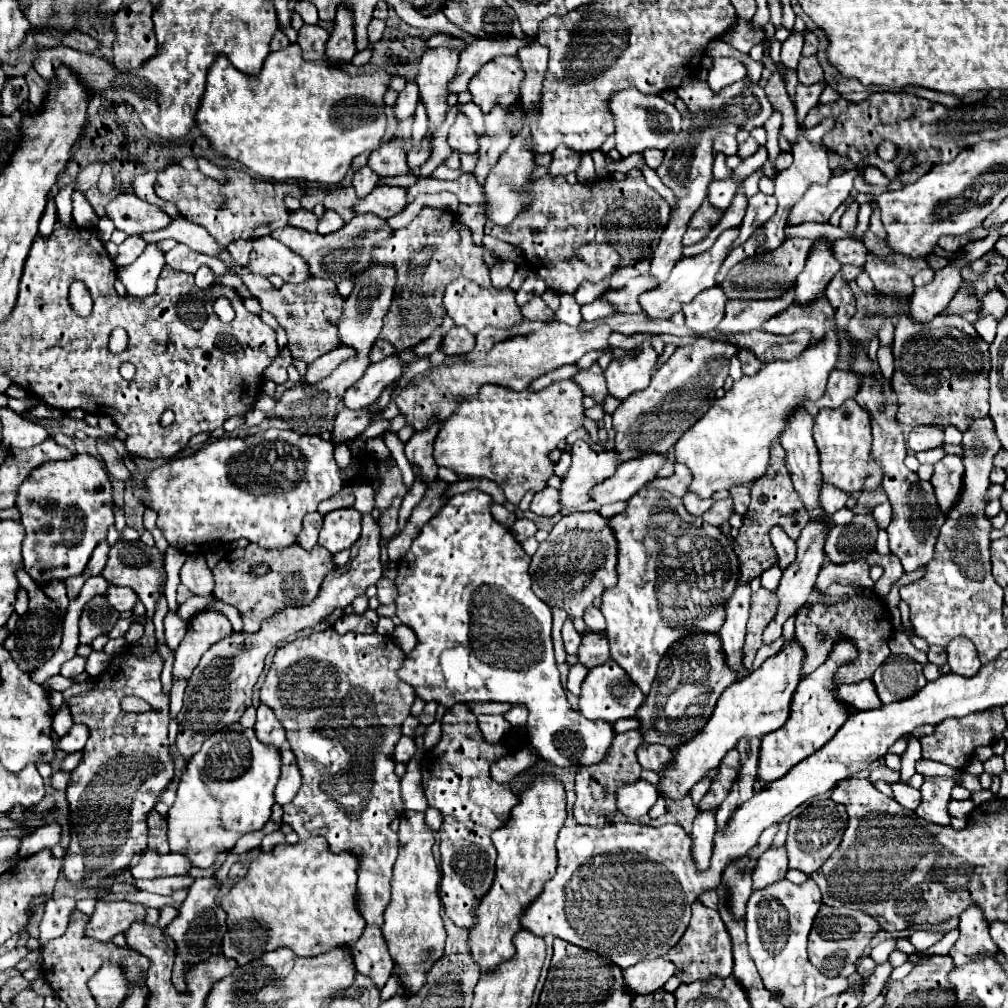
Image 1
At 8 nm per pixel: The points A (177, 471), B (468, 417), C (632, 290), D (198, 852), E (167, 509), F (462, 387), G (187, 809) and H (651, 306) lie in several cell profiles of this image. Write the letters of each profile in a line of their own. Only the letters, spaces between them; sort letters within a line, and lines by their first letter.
A E
B
C
D G
F
H

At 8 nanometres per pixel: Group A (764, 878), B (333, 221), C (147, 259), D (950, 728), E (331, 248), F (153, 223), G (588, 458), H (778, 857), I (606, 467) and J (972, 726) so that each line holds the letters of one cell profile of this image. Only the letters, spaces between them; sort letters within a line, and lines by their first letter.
A H
B
C
D J
E
F
G I

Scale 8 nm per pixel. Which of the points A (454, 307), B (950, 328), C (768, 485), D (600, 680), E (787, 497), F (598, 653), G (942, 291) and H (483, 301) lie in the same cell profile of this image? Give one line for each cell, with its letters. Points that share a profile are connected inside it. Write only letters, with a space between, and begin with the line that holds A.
A H
B
C E
D
F
G

